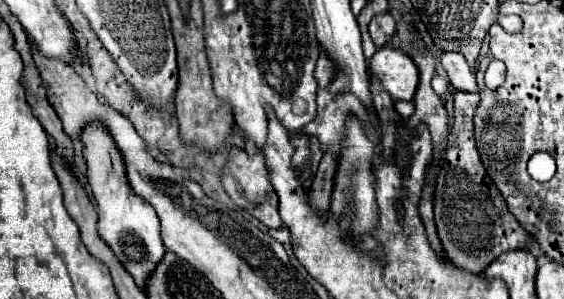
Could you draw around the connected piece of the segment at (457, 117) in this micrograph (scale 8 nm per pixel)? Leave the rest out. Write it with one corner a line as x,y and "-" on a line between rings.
454,93
454,125
448,135
442,163
438,165
434,193
434,217
446,259
458,269
476,275
480,275
504,251
526,249
532,239
532,235
528,235
528,231
524,231
524,227
520,227
516,217
508,211
504,197
500,197
498,187
492,183
480,161
472,125
478,103
480,97
476,93

